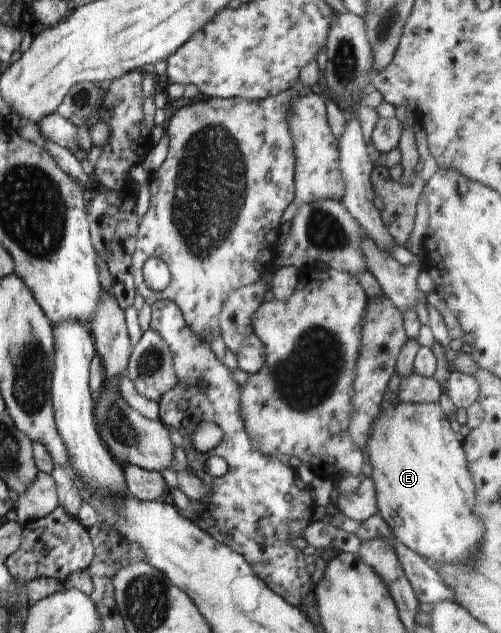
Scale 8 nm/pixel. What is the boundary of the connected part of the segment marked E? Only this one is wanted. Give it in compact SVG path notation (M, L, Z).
M400 402L396 406L383 404L383 407L378 411L376 420L372 424L372 434L368 438L368 456L370 456L370 464L372 464L372 474L369 478L374 480L374 486L376 486L376 499L378 506L379 516L386 522L386 525L390 528L392 535L399 542L402 542L404 546L410 548L410 550L416 552L420 557L427 560L432 560L432 562L440 563L459 563L468 557L472 552L478 550L479 544L483 539L483 524L474 512L475 494L476 487L474 486L474 481L472 480L472 475L470 474L468 468L468 459L463 449L463 443L460 437L452 431L444 411L442 411L440 403L436 404L426 404L416 402L416 404L408 404L408 402Z

